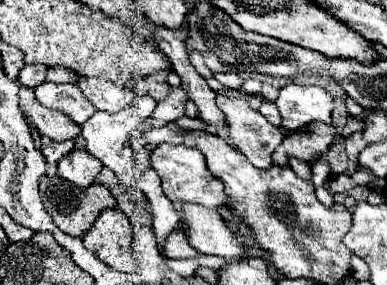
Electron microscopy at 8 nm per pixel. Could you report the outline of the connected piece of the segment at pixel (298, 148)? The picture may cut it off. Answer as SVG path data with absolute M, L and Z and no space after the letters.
M314 122L314 130L304 130L302 134L290 132L284 136L282 144L272 154L274 166L288 166L290 158L298 158L310 164L316 158L324 158L328 154L330 144L336 136L336 126L326 122Z

